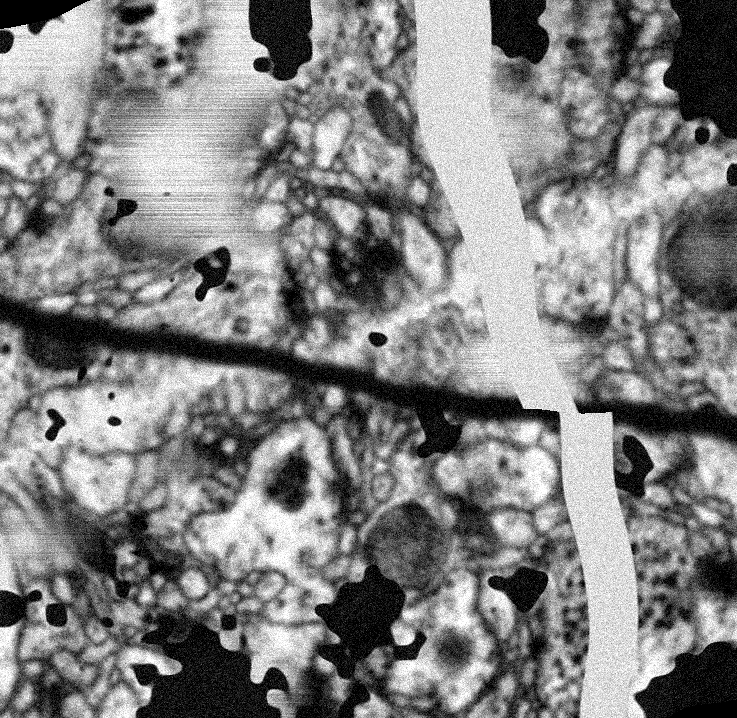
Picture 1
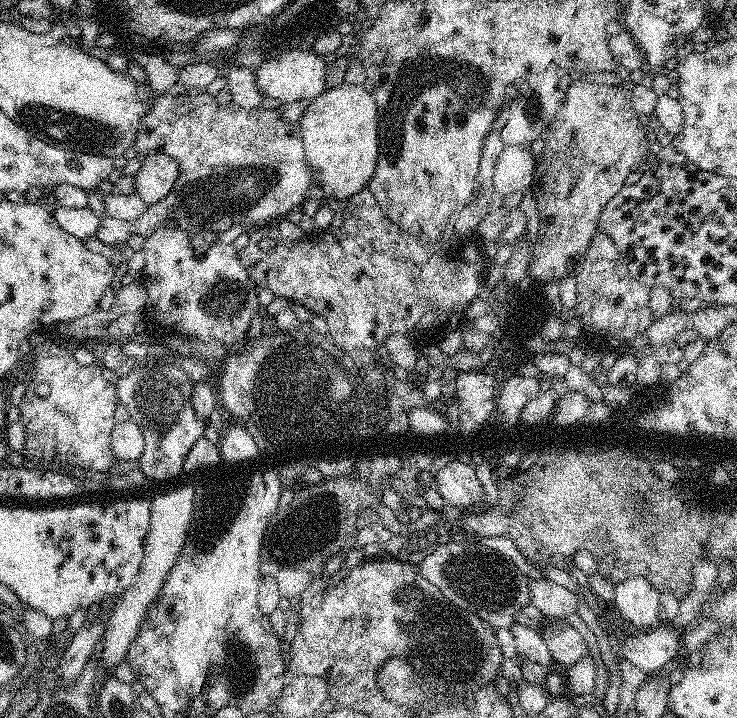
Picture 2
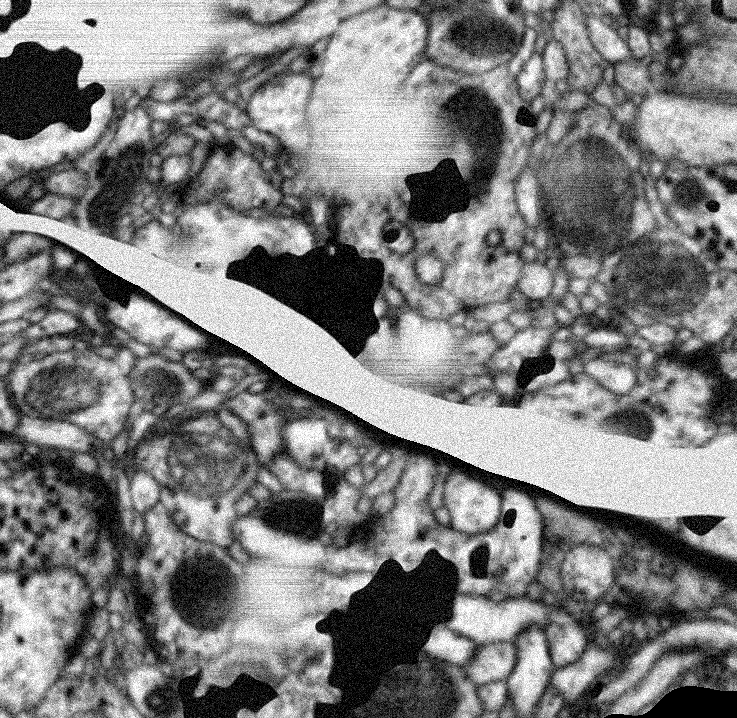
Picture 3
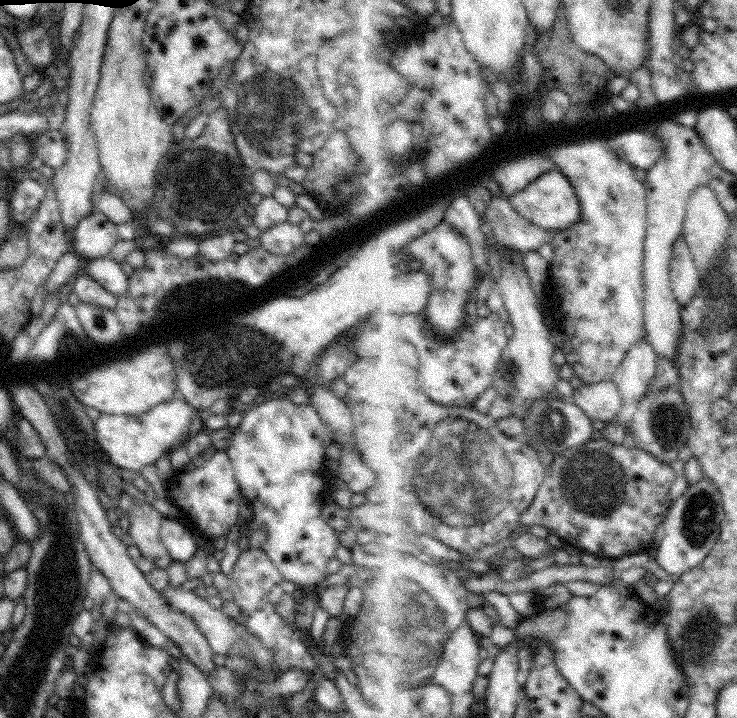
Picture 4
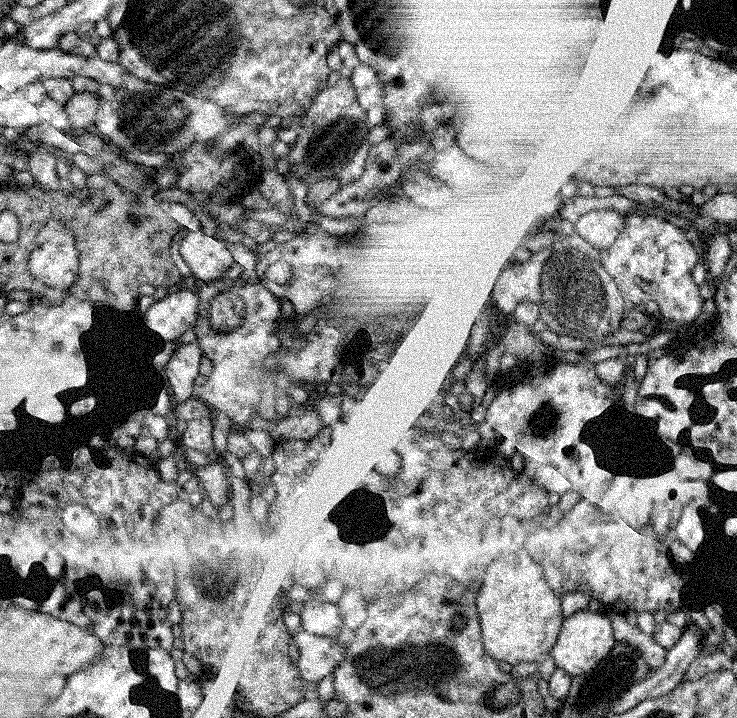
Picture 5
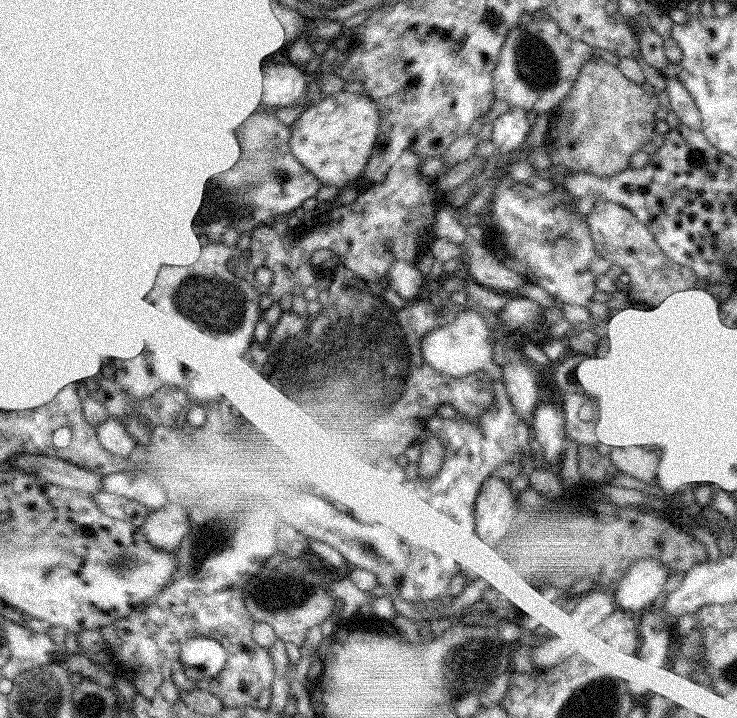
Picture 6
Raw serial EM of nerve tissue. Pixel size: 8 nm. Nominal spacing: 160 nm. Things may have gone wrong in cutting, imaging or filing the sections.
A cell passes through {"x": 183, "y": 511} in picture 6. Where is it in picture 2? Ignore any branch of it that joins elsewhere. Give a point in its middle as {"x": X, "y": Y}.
{"x": 174, "y": 503}

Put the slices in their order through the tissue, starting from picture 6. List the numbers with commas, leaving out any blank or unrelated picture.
6, 2, 5, 1, 3, 4

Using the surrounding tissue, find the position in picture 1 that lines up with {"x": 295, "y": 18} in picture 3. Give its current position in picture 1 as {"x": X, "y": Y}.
{"x": 20, "y": 486}

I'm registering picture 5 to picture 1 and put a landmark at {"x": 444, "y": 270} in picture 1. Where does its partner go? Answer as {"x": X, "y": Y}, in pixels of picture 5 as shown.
{"x": 210, "y": 282}

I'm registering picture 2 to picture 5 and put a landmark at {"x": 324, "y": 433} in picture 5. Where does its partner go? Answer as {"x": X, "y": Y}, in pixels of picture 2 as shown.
{"x": 406, "y": 341}

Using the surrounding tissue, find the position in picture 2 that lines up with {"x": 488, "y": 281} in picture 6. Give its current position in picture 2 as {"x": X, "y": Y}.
{"x": 474, "y": 359}

